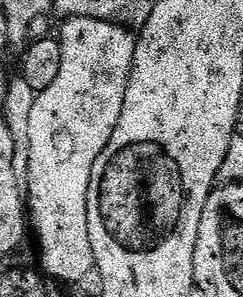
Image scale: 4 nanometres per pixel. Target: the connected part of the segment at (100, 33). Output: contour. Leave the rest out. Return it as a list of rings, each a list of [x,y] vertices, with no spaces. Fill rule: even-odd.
[[[87,17],[65,19],[59,42],[61,64],[59,77],[36,96],[28,126],[31,140],[30,165],[27,184],[27,219],[31,231],[37,234],[41,250],[40,270],[57,279],[81,279],[94,270],[91,239],[87,233],[87,189],[94,161],[103,153],[115,125],[123,113],[123,101],[133,68],[133,54],[137,48],[134,32],[118,23],[95,21]]]

